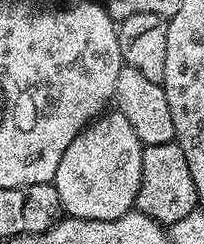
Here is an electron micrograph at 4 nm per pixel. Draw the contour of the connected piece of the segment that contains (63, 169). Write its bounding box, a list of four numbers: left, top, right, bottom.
[53,111,143,219]

